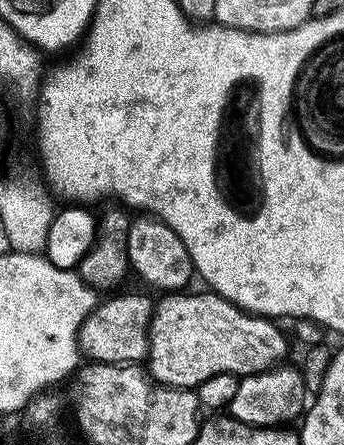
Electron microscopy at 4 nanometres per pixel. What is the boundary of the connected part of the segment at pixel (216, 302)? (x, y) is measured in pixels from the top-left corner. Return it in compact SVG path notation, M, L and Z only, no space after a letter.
M170 291L157 298L154 317L150 321L150 349L146 353L148 372L160 385L171 385L173 389L197 390L204 379L212 375L235 373L240 379L252 373L281 366L286 357L286 337L281 324L269 317L257 317L254 313L236 307L218 293L190 293L191 291Z

